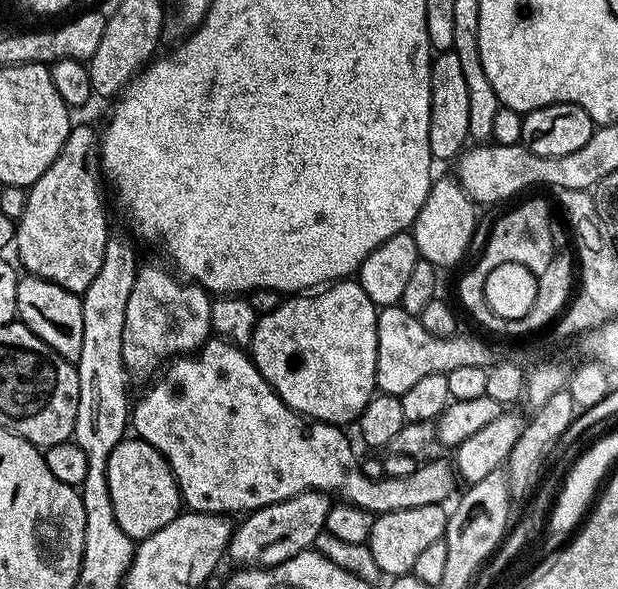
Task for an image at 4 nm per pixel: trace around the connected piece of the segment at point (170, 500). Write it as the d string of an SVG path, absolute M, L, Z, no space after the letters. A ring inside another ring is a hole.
M125 438L114 446L106 466L106 482L110 486L110 502L114 502L114 518L118 518L118 526L122 526L134 542L162 530L166 522L182 511L180 488L172 477L170 466L159 450L142 439Z

